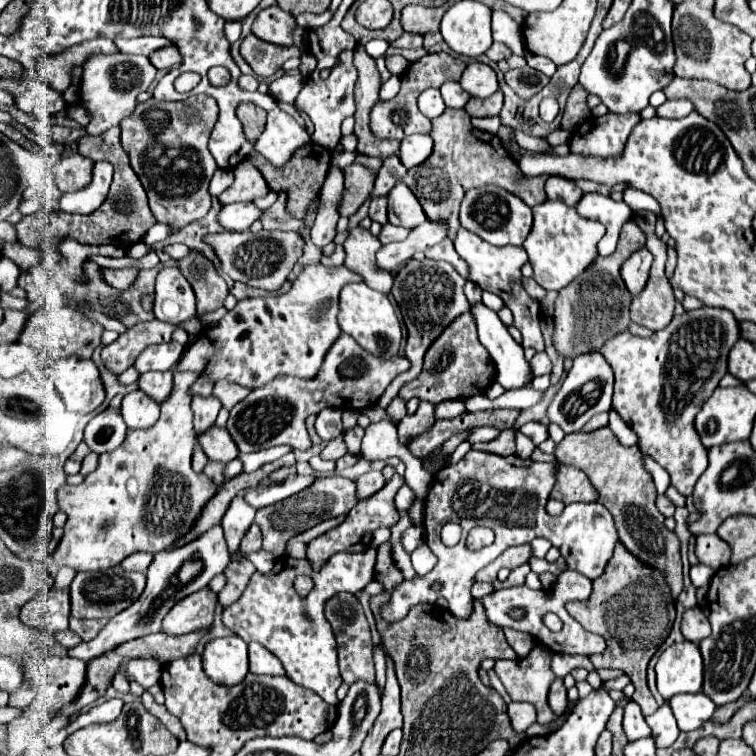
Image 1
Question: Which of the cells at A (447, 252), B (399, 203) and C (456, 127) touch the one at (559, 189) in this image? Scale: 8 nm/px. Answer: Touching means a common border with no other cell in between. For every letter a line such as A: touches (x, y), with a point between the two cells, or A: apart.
A: apart
B: apart
C: touches (544, 187)

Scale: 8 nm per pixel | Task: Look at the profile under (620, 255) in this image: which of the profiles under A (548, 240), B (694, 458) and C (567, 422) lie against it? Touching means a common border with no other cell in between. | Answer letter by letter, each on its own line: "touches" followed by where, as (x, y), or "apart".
A: touches (578, 274)
B: touches (612, 336)
C: touches (586, 351)

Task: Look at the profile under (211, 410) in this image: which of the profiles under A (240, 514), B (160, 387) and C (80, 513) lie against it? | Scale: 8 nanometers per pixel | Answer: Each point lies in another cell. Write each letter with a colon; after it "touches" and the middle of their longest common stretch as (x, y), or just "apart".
A: apart
B: apart
C: touches (193, 415)

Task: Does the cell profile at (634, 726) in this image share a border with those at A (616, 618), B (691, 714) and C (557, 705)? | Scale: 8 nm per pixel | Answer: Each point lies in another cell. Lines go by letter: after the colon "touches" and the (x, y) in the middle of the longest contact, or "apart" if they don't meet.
A: touches (639, 706)
B: apart
C: apart

